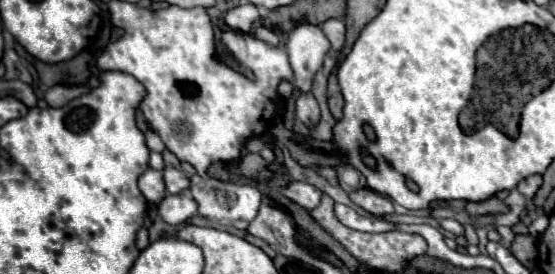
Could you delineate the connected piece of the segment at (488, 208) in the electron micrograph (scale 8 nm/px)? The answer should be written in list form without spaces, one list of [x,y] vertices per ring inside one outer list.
[[[491,197],[491,199],[487,199],[487,201],[467,203],[467,211],[469,211],[471,217],[475,217],[475,215],[485,215],[485,213],[493,213],[493,215],[497,215],[497,213],[507,211],[507,205],[505,205],[503,201],[499,201],[497,197]]]

